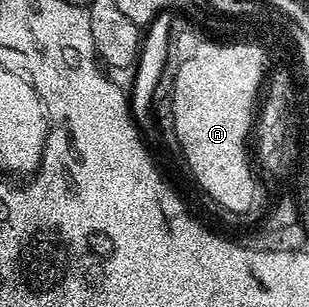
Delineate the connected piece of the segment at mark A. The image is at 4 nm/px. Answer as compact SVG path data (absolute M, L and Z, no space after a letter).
M202 40L196 52L184 64L180 64L179 70L172 74L172 79L174 79L174 138L180 144L180 154L190 154L190 158L184 162L188 174L198 174L198 178L202 178L202 186L206 186L206 190L210 190L210 194L214 194L218 202L226 206L234 206L234 210L242 210L242 206L250 202L250 174L246 174L246 158L242 158L242 134L246 134L246 118L250 118L250 98L254 98L254 86L258 82L258 66L268 66L267 52L251 40L217 41Z

